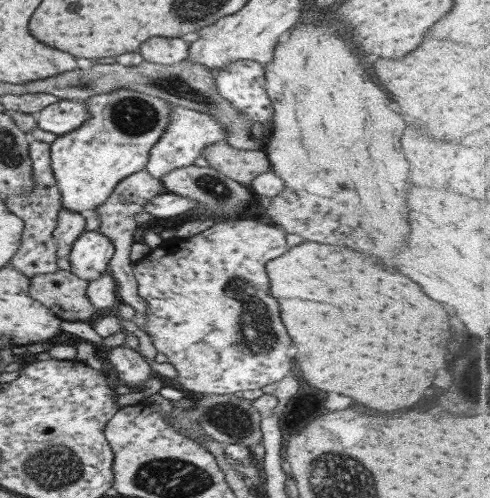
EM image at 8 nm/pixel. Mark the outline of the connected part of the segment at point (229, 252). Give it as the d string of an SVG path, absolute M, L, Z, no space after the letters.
M237 219L226 222L213 223L212 226L199 232L187 239L179 239L171 237L165 242L151 250L141 260L135 263L132 271L136 280L136 289L138 295L147 303L147 308L144 314L144 332L150 336L152 345L156 348L156 352L161 352L167 358L167 362L173 366L177 372L177 384L184 388L186 391L192 393L199 393L202 395L217 394L223 395L224 393L234 394L235 392L251 391L257 388L263 388L267 384L281 380L283 376L287 376L287 370L293 366L291 358L285 354L291 348L289 336L285 334L283 324L279 322L279 306L277 302L271 298L268 292L269 279L265 272L265 262L271 258L281 256L287 250L285 244L286 232L275 226L265 223L259 223L253 219Z

